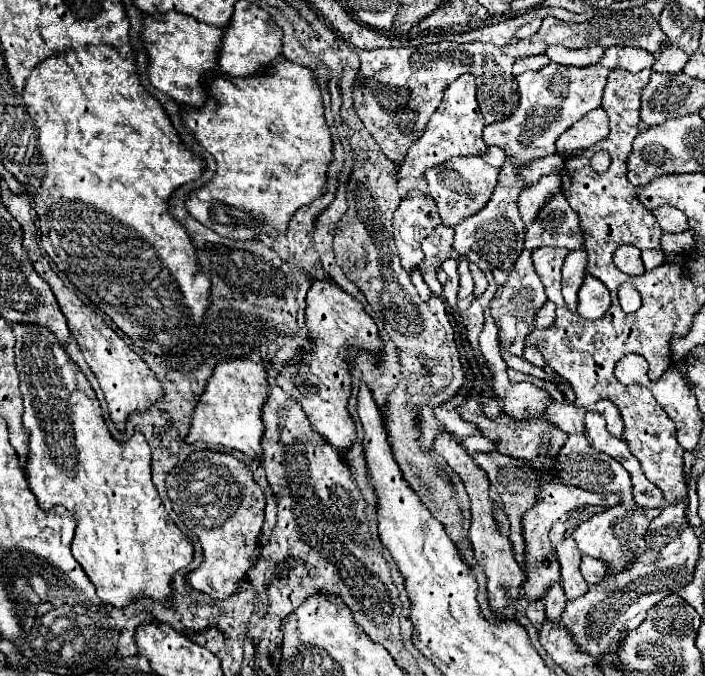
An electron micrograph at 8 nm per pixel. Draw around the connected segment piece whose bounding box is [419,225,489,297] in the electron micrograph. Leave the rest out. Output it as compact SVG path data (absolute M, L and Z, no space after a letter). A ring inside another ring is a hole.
M439 225L435 227L435 231L421 243L423 245L423 253L425 253L425 259L421 261L419 269L423 273L423 279L427 283L427 287L433 291L433 295L441 297L443 293L443 285L437 281L437 269L441 267L441 263L445 259L453 258L458 261L466 259L470 262L477 263L478 266L489 266L487 261L482 259L475 251L467 252L466 256L459 256L452 249L453 243L453 229L451 227L445 227L445 225Z

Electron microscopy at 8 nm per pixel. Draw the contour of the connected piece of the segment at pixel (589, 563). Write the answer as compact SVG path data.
M583 557L581 559L581 575L587 581L587 585L595 585L599 583L607 573L607 567L603 565L603 561L593 559L593 557Z

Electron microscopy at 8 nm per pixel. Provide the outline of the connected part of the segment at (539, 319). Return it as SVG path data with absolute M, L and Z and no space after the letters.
M547 301L547 303L539 309L539 315L535 317L535 327L545 329L545 327L549 327L549 325L553 323L553 319L555 319L555 305L553 305L551 301Z

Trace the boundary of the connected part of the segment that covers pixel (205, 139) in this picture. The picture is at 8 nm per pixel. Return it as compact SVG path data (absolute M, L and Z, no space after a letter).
M279 59L275 67L267 67L267 71L259 71L259 75L247 79L209 75L205 87L205 105L181 109L181 121L199 145L215 157L217 171L207 185L187 195L185 207L189 215L215 233L231 239L255 239L259 233L271 237L283 235L291 215L327 191L325 173L331 163L333 143L323 117L321 91L315 83L315 75L307 67Z

